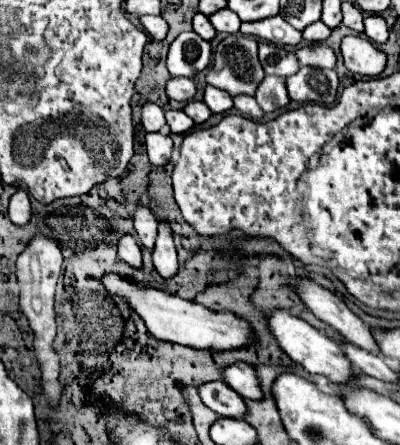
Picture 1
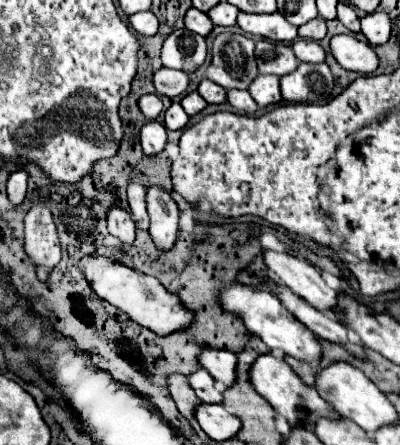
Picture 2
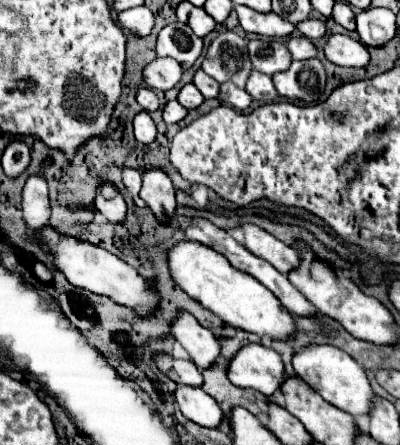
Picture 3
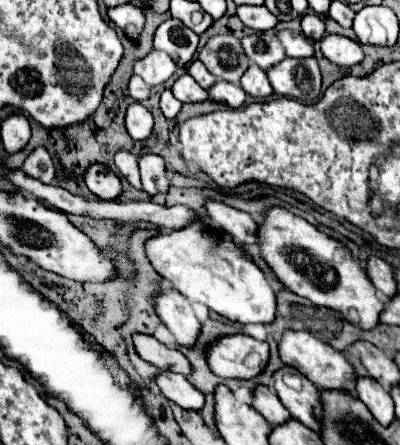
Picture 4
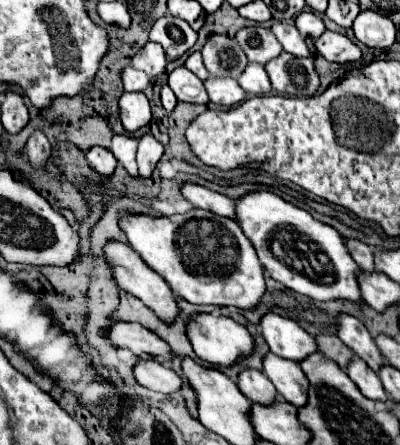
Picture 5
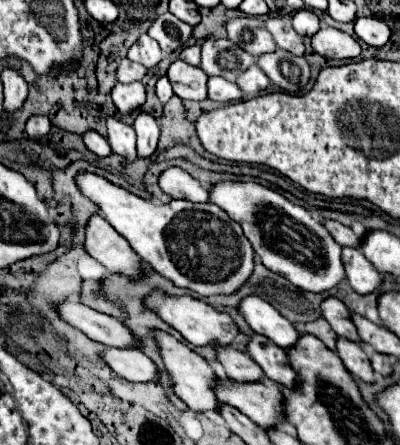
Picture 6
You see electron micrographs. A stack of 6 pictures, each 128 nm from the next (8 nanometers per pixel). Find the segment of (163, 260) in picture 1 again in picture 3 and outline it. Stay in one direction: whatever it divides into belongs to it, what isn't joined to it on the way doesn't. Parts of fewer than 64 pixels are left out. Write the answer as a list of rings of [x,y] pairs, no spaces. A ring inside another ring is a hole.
[[[148,170],[142,174],[140,198],[148,204],[158,224],[166,224],[176,212],[176,190],[162,170]]]

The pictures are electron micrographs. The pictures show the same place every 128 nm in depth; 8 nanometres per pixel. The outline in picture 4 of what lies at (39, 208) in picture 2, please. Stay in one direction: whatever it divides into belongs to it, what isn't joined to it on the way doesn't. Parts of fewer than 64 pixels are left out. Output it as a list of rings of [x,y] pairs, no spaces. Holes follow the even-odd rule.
[[[36,148],[24,162],[22,166],[26,176],[32,176],[44,184],[52,184],[54,176],[56,176],[56,168],[52,158],[48,156],[48,152],[44,152],[44,148]]]

